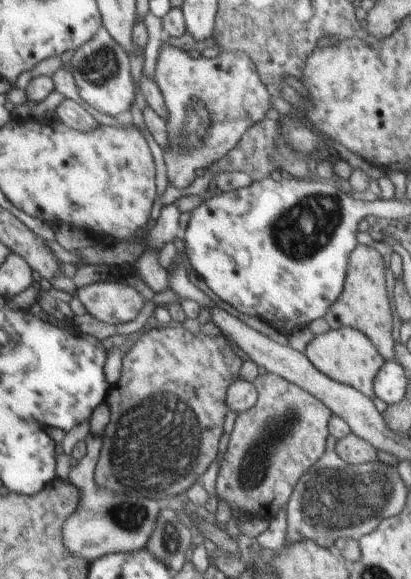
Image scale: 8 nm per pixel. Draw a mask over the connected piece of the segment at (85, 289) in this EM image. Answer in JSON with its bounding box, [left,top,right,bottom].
[76,281,146,324]

